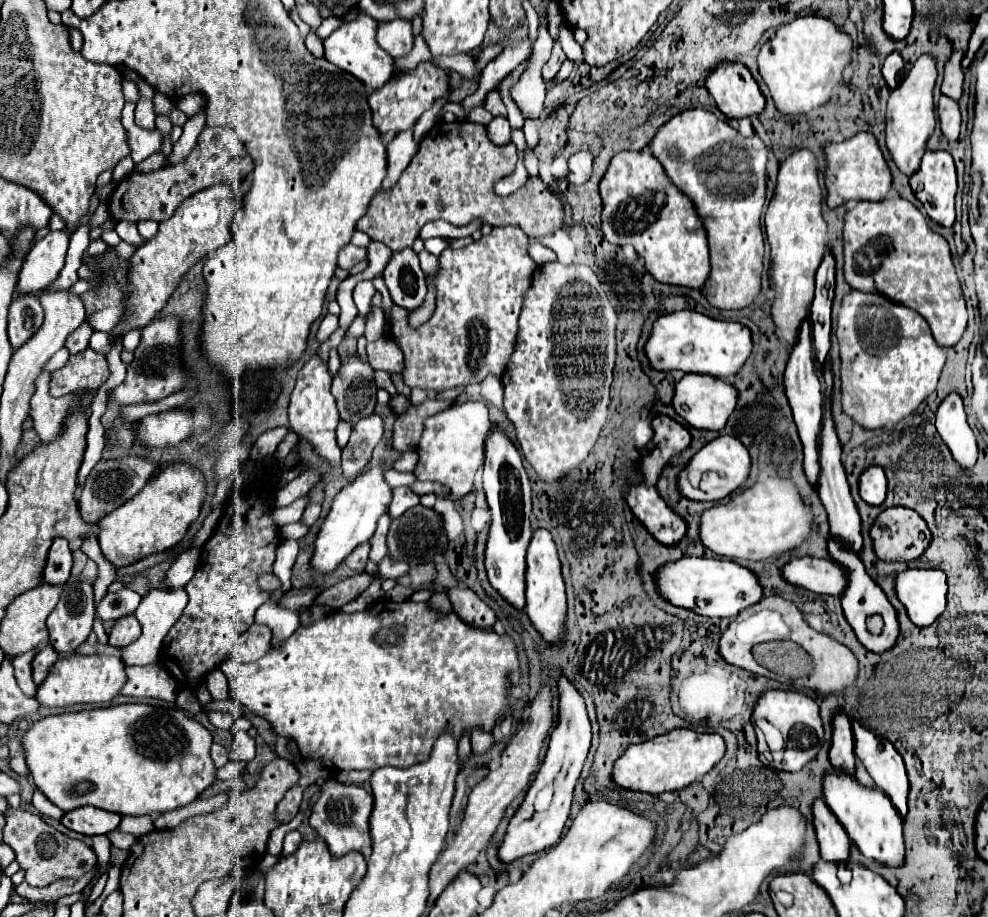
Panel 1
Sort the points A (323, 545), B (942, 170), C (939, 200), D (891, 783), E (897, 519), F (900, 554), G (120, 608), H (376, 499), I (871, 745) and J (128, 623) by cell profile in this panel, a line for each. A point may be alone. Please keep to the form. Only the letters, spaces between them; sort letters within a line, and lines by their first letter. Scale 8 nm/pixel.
A H
B C
D I
E F
G
J

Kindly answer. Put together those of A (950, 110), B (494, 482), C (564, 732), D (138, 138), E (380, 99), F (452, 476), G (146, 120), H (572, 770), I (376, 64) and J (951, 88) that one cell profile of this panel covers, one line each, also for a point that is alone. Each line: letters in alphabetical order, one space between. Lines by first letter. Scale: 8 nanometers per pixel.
A
B
C H
D
E
F
G
I
J

